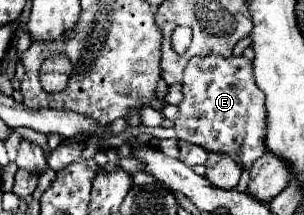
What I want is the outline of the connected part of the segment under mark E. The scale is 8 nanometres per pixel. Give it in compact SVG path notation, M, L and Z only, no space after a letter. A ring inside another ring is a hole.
M194 56L188 60L182 78L184 100L178 104L180 116L174 120L178 140L202 146L206 152L228 154L244 170L266 152L266 112L264 92L254 82L252 62L244 56Z

